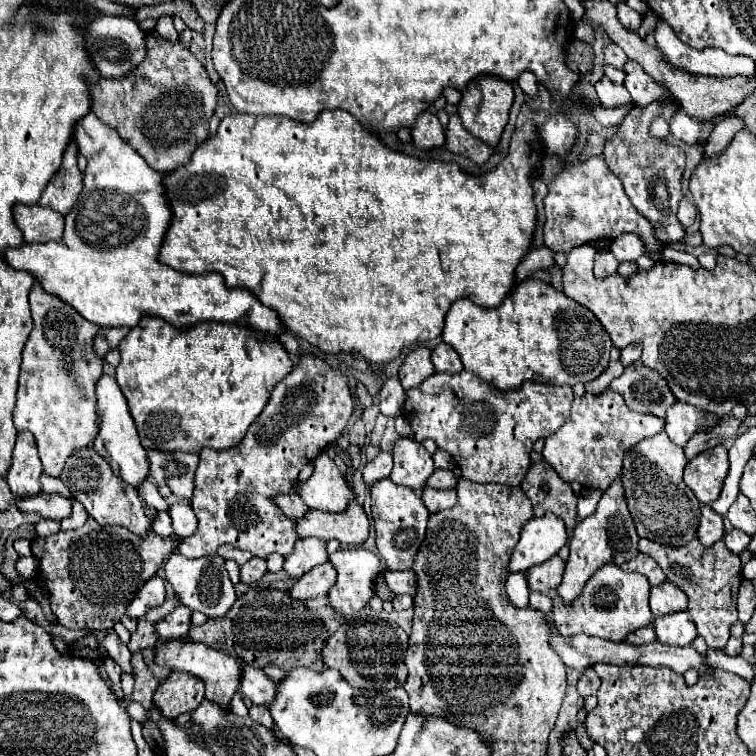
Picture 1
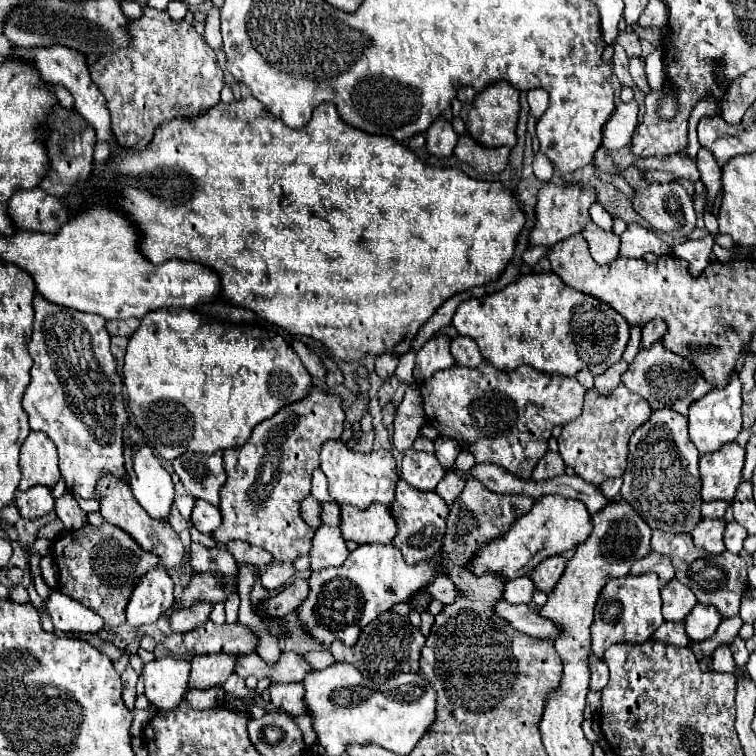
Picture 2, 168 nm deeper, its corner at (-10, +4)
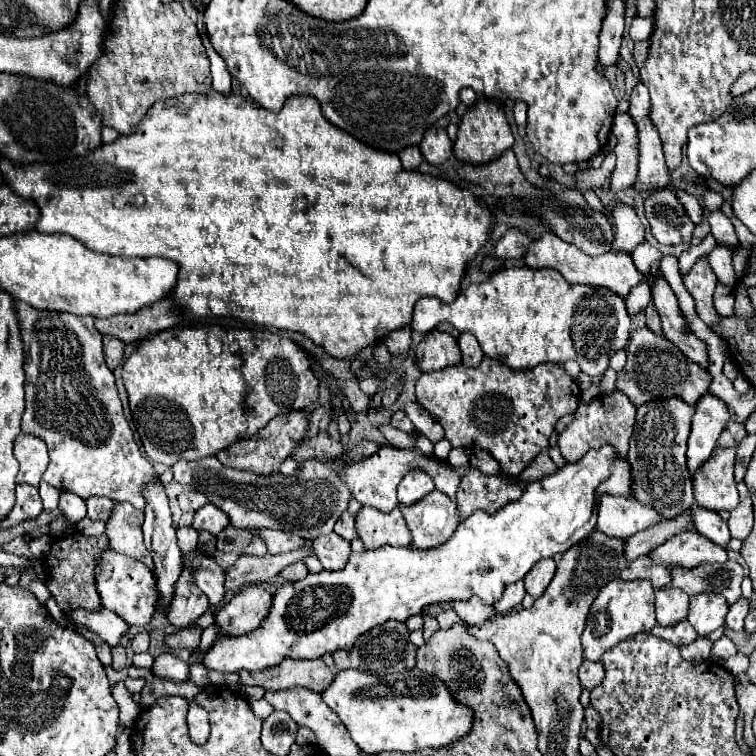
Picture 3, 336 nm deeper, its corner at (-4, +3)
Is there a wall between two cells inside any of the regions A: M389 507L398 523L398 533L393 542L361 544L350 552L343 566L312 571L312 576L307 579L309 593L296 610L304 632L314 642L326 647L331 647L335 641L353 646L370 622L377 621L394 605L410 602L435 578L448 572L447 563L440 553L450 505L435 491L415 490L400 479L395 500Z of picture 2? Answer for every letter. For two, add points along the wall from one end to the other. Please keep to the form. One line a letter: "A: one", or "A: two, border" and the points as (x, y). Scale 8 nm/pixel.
A: two, border (391, 544), (397, 548), (407, 562), (420, 561), (423, 558), (439, 554)

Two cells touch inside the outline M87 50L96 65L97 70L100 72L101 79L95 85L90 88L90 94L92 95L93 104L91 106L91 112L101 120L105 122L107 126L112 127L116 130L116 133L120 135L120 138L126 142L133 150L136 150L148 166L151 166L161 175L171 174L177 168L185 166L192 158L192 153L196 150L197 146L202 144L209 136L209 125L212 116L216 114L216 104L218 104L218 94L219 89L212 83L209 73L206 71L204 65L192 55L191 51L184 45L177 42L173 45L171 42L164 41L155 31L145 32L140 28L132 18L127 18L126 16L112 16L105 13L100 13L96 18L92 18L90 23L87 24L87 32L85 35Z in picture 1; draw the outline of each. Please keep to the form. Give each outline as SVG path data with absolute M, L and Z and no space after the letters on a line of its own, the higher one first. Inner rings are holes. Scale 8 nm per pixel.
M100 13L87 24L85 35L87 50L100 72L106 79L122 78L136 70L147 57L147 32L132 18Z
M152 31L147 33L147 57L139 68L122 78L101 77L98 83L92 85L91 112L101 122L116 130L120 138L146 160L148 166L161 175L171 174L177 168L185 166L197 146L208 139L210 121L216 115L220 94L208 74L205 66L180 41L173 45Z

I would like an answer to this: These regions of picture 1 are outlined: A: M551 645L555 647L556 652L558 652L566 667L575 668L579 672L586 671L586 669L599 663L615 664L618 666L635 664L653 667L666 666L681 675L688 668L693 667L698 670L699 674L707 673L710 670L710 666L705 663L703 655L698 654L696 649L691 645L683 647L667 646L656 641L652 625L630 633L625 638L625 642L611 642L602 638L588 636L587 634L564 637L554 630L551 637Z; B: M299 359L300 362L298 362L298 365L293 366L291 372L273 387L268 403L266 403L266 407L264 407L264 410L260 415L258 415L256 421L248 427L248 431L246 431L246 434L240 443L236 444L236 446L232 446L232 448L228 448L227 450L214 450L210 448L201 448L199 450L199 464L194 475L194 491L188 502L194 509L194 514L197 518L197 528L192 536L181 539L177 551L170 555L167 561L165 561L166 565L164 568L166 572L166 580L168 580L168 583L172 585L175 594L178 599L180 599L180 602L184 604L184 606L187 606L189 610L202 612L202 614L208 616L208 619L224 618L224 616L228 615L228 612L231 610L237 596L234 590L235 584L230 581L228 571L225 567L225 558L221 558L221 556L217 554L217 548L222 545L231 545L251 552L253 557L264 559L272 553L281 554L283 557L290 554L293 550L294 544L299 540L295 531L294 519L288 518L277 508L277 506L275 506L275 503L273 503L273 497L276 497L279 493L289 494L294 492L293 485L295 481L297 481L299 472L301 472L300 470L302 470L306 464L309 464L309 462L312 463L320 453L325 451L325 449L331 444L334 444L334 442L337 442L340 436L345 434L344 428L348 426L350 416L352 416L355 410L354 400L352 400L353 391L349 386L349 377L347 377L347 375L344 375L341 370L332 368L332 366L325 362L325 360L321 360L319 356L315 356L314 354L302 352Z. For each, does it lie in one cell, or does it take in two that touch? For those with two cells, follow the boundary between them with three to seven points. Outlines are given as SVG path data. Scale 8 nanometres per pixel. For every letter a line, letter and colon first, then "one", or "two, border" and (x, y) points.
A: two, border (655, 641), (643, 644), (625, 642)
B: two, border (176, 551), (179, 551), (186, 557), (193, 558), (216, 554)

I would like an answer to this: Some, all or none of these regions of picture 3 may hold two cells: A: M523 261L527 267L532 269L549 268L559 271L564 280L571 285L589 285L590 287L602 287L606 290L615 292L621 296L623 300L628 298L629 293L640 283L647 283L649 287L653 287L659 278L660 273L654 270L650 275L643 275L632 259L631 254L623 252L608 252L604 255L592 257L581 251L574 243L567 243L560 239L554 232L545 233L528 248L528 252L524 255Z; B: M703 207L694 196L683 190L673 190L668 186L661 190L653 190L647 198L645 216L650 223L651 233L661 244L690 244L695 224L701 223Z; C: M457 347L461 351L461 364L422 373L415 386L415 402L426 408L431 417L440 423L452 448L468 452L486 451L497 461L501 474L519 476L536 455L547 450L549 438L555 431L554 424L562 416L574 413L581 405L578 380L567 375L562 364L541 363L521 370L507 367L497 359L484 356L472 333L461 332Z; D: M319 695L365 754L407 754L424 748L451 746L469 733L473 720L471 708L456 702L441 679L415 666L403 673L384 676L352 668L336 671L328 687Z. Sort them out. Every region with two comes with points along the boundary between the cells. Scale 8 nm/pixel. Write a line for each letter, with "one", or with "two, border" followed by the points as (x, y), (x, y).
A: one
B: two, border (676, 190), (678, 202), (695, 223)
C: two, border (485, 356), (476, 366), (461, 364)
D: one

